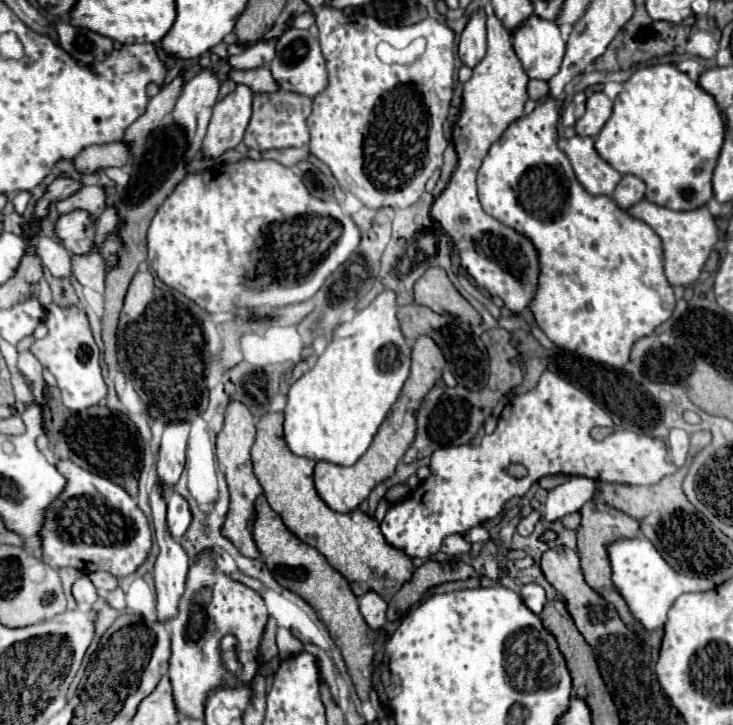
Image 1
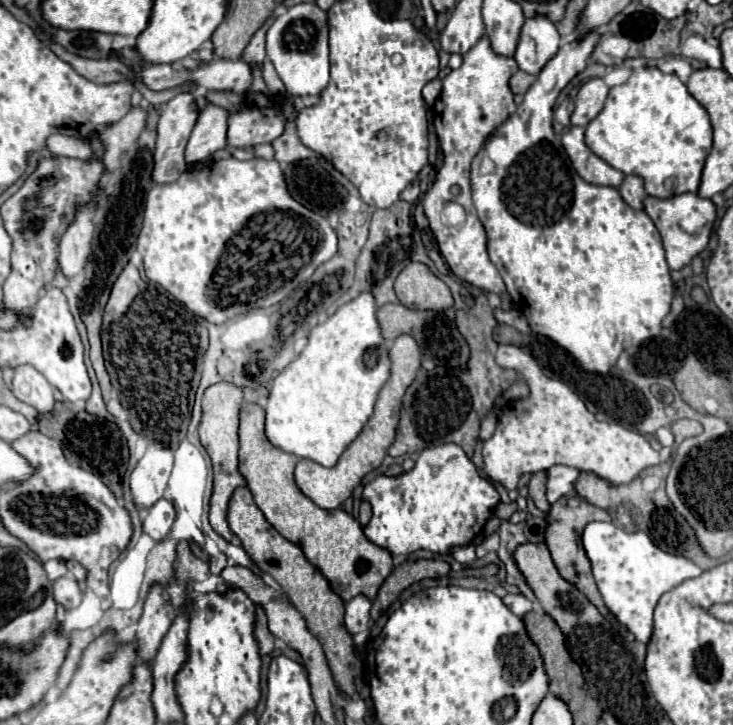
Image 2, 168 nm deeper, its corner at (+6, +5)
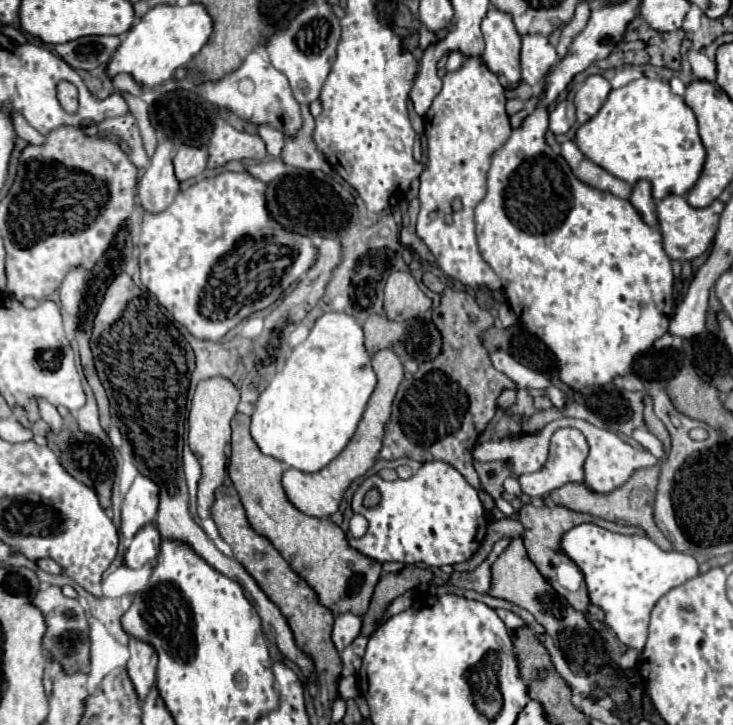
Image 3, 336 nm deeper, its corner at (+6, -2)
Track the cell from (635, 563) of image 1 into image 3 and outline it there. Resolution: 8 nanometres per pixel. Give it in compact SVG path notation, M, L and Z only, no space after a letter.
M582 523L566 531L560 539L560 551L584 573L590 603L602 607L606 625L616 633L620 643L638 651L646 645L650 611L656 601L670 589L698 575L694 557L678 551L666 553L648 537L610 533L594 523Z

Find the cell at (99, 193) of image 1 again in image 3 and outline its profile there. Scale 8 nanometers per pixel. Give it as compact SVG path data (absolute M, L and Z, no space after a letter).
M74 269L66 275L62 287L60 287L60 303L66 315L76 315L78 305L82 299L82 289L84 289L84 271Z

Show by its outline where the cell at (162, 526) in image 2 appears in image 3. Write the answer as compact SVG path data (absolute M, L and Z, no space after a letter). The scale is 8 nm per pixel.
M150 523L134 535L124 555L124 565L130 569L144 567L148 561L152 561L158 555L158 547L160 547L160 533L154 527L154 523Z

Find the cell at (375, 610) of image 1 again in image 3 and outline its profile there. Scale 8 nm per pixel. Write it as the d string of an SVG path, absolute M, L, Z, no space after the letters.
M350 613L338 615L334 619L334 629L332 629L334 647L338 651L344 651L360 635L360 627L362 627L362 621L358 615L350 615Z

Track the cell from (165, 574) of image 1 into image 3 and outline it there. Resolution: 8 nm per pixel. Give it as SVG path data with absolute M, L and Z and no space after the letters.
M130 639L130 661L126 669L140 703L144 703L148 691L154 685L156 663L158 655L154 655L152 647L146 647L146 643L138 643L138 639Z

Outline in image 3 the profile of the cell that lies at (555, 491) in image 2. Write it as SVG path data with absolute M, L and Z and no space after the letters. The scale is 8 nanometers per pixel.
M568 427L568 429L564 429L564 433L554 433L550 439L550 455L548 455L546 465L532 475L520 475L518 477L522 493L534 497L536 501L544 501L552 489L558 489L566 483L584 483L584 461L586 461L586 457L588 457L588 441L578 429Z

